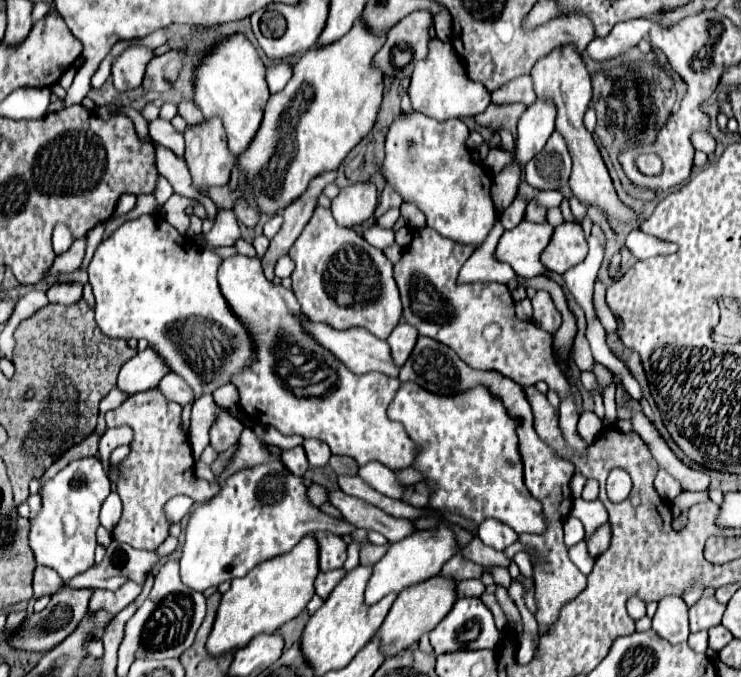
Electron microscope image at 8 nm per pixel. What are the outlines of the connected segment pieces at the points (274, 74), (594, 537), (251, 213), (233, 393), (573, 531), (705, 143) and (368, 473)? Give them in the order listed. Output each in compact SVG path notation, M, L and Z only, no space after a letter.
M279 62L279 64L271 64L267 68L267 82L269 82L269 90L271 94L283 90L287 86L291 78L291 66L287 62Z
M605 522L605 524L601 524L601 526L591 534L591 538L587 540L589 554L591 554L593 558L601 556L601 554L609 548L609 542L611 542L611 524Z
M239 198L233 206L233 212L239 223L245 224L247 227L254 227L259 221L259 211L257 208L250 206L247 200Z
M227 384L225 388L219 388L217 394L213 394L213 398L219 406L225 406L225 408L239 406L239 390L233 384Z
M569 516L563 524L564 543L570 548L585 538L585 528L579 518Z
M695 132L691 136L691 142L693 142L693 146L699 146L699 150L703 150L707 154L713 154L715 146L717 146L717 142L713 140L713 136L707 134L707 132Z
M371 462L367 466L361 466L359 468L359 476L371 488L375 488L377 492L381 492L385 496L391 496L391 498L401 498L403 484L397 482L395 474L387 466L381 466L381 462Z

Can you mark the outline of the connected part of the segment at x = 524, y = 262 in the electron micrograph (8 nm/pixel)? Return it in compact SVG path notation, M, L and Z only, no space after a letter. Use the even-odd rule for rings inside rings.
M519 222L515 228L505 230L495 248L495 258L499 262L509 262L519 276L537 276L545 272L539 256L549 244L553 234L551 224Z

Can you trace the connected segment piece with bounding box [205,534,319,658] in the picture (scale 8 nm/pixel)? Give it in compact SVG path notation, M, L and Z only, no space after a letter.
M309 534L303 536L301 542L285 556L265 560L265 564L259 564L257 568L249 570L243 578L235 578L231 582L231 588L221 596L215 624L205 644L209 656L217 658L227 652L245 648L249 640L253 640L257 634L273 634L285 622L299 616L315 594L313 584L319 574L317 554L319 554L317 542Z

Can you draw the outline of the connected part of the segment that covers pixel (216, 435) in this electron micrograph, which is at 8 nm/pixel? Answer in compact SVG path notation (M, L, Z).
M221 408L215 416L215 422L209 430L209 436L211 436L211 448L217 450L217 452L225 452L227 448L231 448L233 444L239 442L239 434L241 434L243 426L237 418L233 418L229 414L229 410Z

